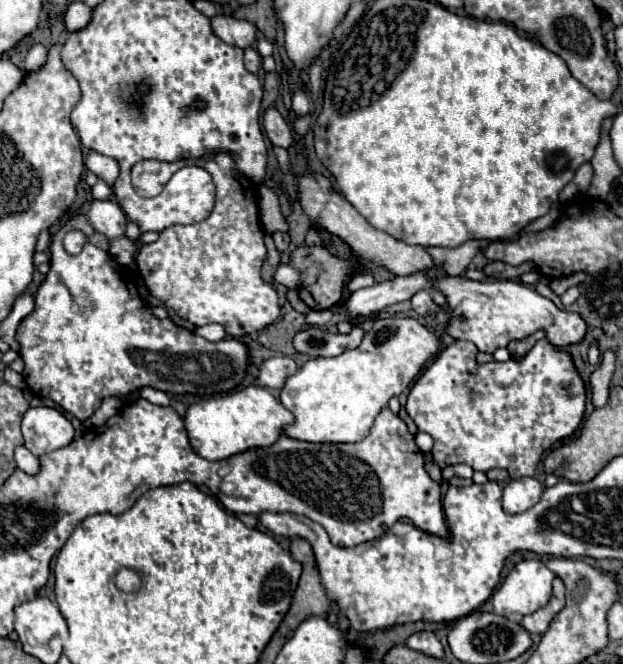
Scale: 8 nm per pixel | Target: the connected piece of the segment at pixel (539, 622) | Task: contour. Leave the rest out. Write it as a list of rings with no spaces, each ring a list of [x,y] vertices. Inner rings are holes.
[[[556,577],[556,579],[554,579],[554,591],[552,591],[550,603],[548,603],[544,609],[540,609],[540,611],[536,611],[536,613],[532,613],[532,615],[526,615],[526,617],[522,619],[524,629],[530,631],[530,633],[534,633],[534,635],[542,635],[542,633],[550,627],[552,619],[564,609],[564,603],[566,603],[564,583]]]

